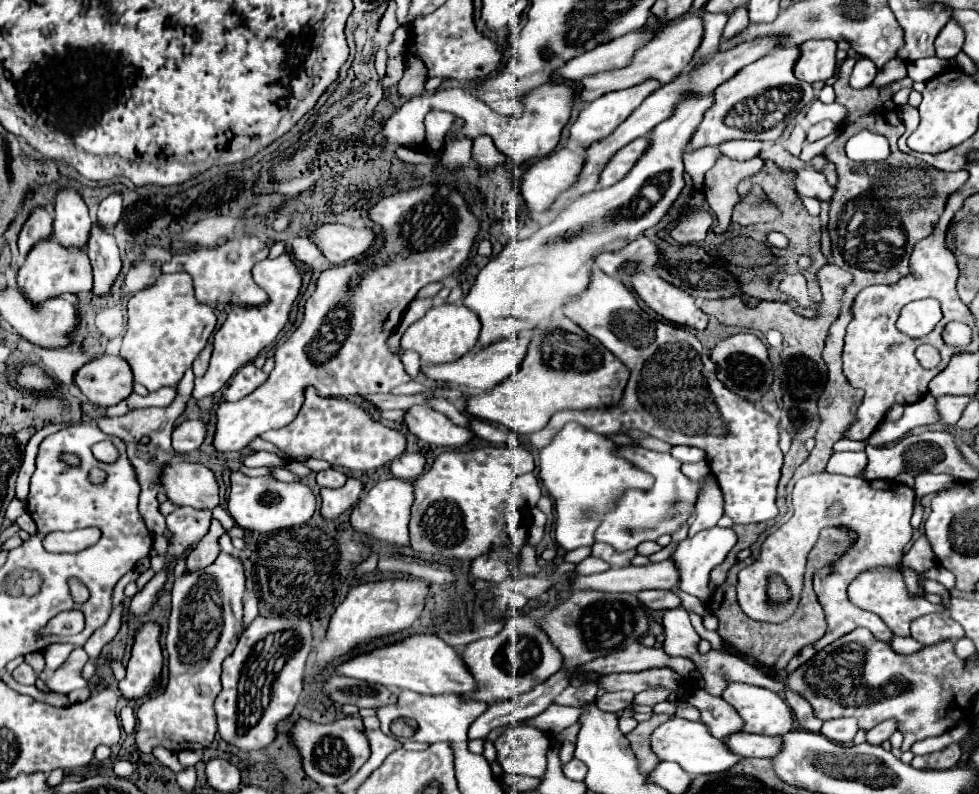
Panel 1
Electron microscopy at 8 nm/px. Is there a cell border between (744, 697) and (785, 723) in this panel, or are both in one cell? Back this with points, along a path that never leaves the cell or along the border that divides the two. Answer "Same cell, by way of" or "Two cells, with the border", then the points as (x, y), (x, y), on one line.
Same cell, by way of (764, 712)

